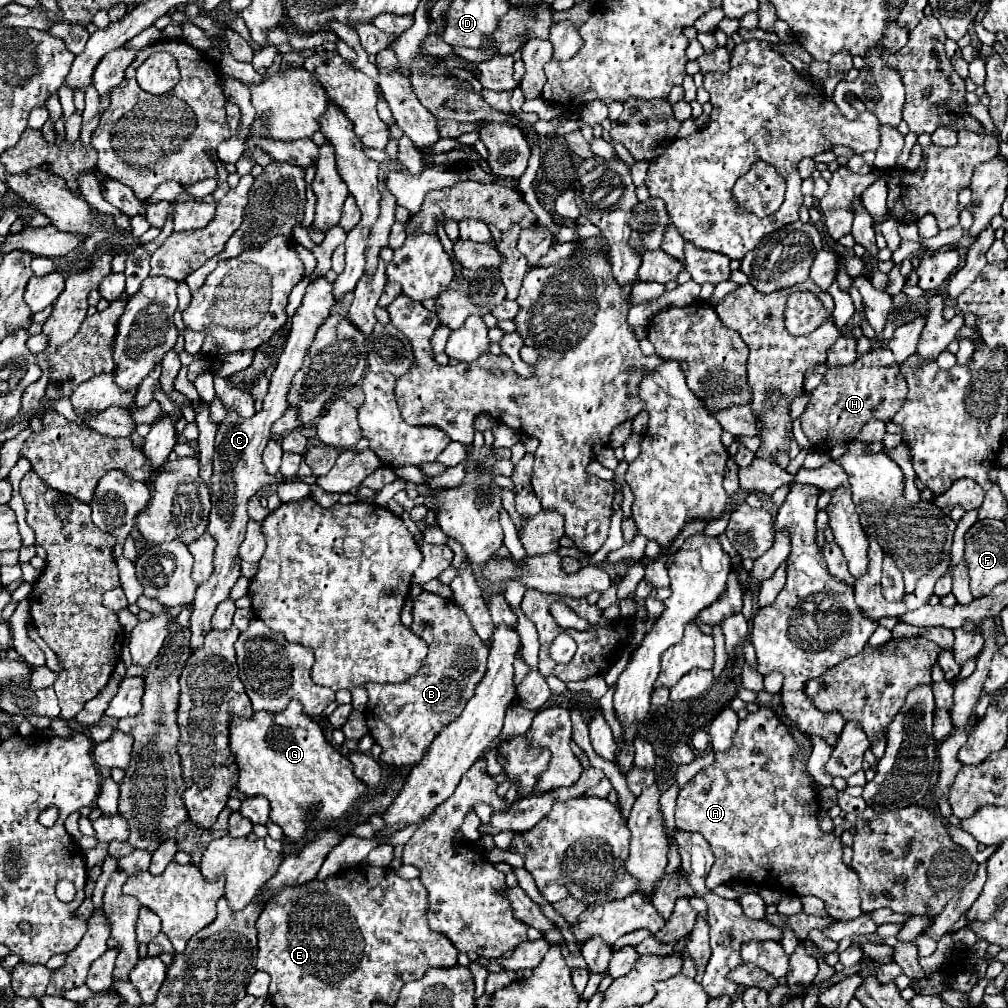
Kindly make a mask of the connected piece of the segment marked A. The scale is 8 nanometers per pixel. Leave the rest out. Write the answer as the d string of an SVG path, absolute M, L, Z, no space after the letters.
M761 708L739 720L733 746L727 752L715 752L715 762L699 770L679 792L675 806L677 828L701 832L709 842L715 864L707 876L713 890L729 880L749 884L779 884L805 896L817 896L827 904L827 912L835 920L853 920L861 916L859 876L843 862L843 844L835 834L823 834L817 824L817 796L809 784L807 766L801 762L799 748L789 730L777 722L773 710Z

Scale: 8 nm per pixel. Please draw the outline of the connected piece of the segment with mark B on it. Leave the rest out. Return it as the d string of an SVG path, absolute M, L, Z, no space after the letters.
M423 592L415 598L411 630L417 636L421 636L429 646L429 654L421 670L417 672L417 676L413 676L411 680L403 684L369 684L367 686L369 704L365 710L365 718L367 718L369 734L383 748L381 760L397 768L413 768L413 764L421 762L429 744L433 742L433 736L437 736L437 732L441 732L445 724L451 724L453 720L457 720L457 716L461 716L461 708L465 708L465 704L469 702L469 696L473 696L473 688L485 676L485 664L487 664L487 654L489 654L489 648L473 632L465 612L459 606L455 606L451 600L431 594L431 592Z

